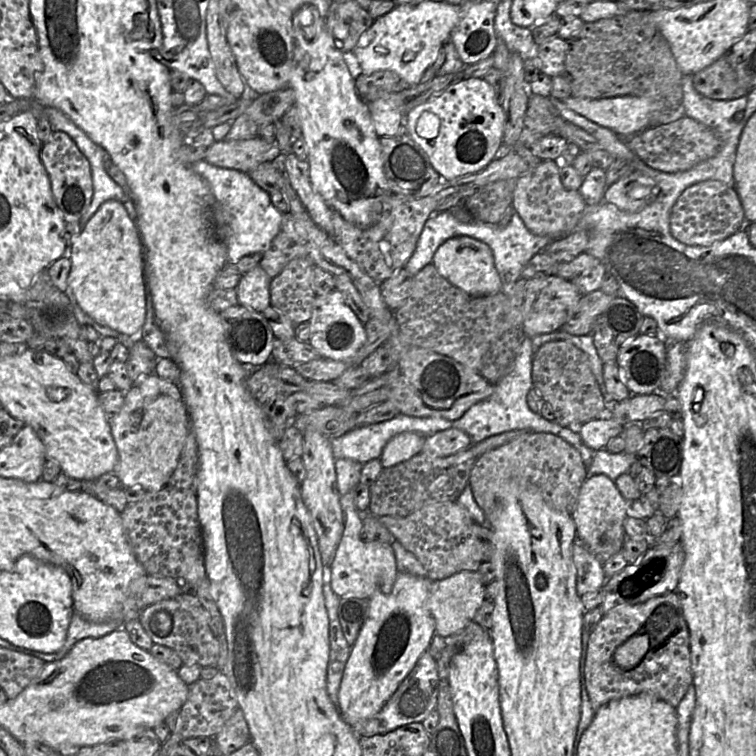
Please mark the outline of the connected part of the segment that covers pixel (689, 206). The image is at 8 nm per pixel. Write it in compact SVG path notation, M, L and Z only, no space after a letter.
M707 180L688 187L678 198L670 216L670 231L675 239L690 246L710 246L745 228L747 220L734 187Z

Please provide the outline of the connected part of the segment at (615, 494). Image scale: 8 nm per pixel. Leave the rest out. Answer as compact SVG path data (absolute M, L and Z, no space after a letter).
M604 474L589 475L582 484L572 518L576 525L577 540L588 549L602 543L603 536L613 529L624 529L624 520L628 516L628 501L622 496L615 482Z

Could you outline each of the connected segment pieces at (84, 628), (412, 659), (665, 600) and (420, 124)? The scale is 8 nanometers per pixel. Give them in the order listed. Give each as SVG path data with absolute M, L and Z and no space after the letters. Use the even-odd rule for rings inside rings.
M74 612L68 627L65 643L58 652L45 654L29 649L26 650L44 662L57 661L62 659L78 641L85 638L100 638L123 627L123 625L122 622L93 623L83 618L78 612Z
M400 572L390 593L370 597L368 616L351 646L338 692L339 713L351 727L381 710L428 649L436 634L435 620L427 608L432 582Z
M668 592L639 604L620 605L605 614L589 636L584 671L586 689L595 713L612 700L641 693L650 693L676 707L693 684L689 630L677 592ZM635 634L648 635L649 649L636 667L624 670L614 663L613 654L618 646Z
M462 78L407 112L405 125L441 178L451 180L484 169L501 151L504 111L484 78Z

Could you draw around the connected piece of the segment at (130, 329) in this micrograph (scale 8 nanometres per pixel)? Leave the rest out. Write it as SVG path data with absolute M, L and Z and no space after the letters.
M117 200L105 201L90 218L70 246L71 268L68 288L77 303L101 325L121 334L139 335L146 316L147 286L144 275L144 248L135 222L128 216L124 204Z

